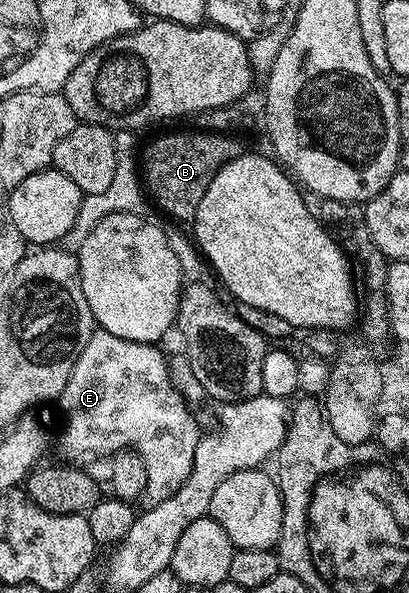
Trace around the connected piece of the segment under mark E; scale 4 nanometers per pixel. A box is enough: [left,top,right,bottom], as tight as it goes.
[58,329,202,502]

